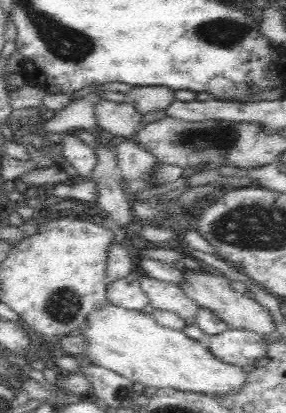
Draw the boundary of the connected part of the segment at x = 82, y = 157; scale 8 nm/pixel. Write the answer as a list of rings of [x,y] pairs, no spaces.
[[[72,133],[63,138],[62,147],[67,164],[73,166],[81,176],[89,177],[99,164],[95,148],[91,148]]]

